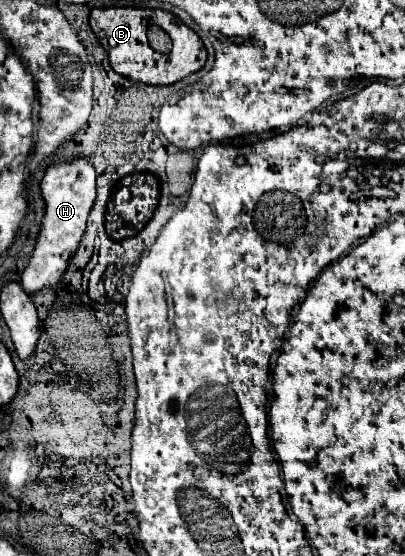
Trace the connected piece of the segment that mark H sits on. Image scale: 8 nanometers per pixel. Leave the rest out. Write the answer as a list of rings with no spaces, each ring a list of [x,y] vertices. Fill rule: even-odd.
[[[77,156],[69,162],[49,164],[41,180],[41,196],[45,202],[45,214],[41,228],[29,258],[27,268],[21,274],[21,286],[27,294],[33,294],[45,286],[55,286],[65,272],[69,258],[75,254],[79,240],[85,232],[89,210],[95,202],[95,170],[85,156]]]

